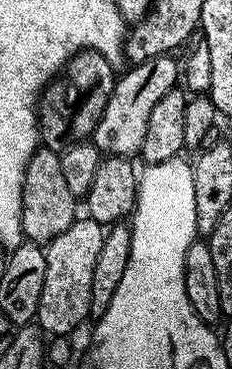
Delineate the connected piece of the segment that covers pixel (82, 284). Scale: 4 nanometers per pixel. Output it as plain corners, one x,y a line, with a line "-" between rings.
87,216
76,221
46,246
46,284
42,284
42,300
36,313
41,331
49,335
71,335
83,318
89,317
90,280
94,280
94,263
102,252
105,227

